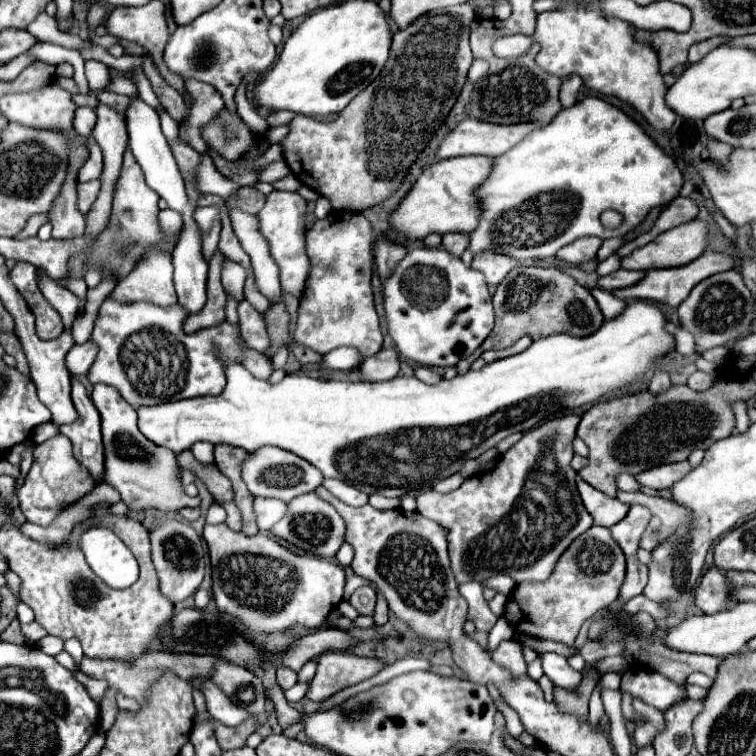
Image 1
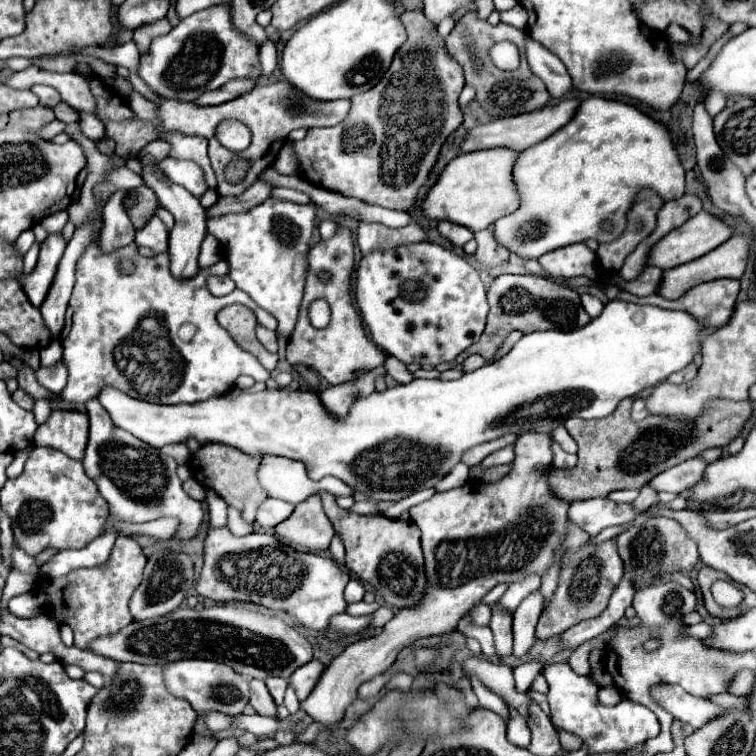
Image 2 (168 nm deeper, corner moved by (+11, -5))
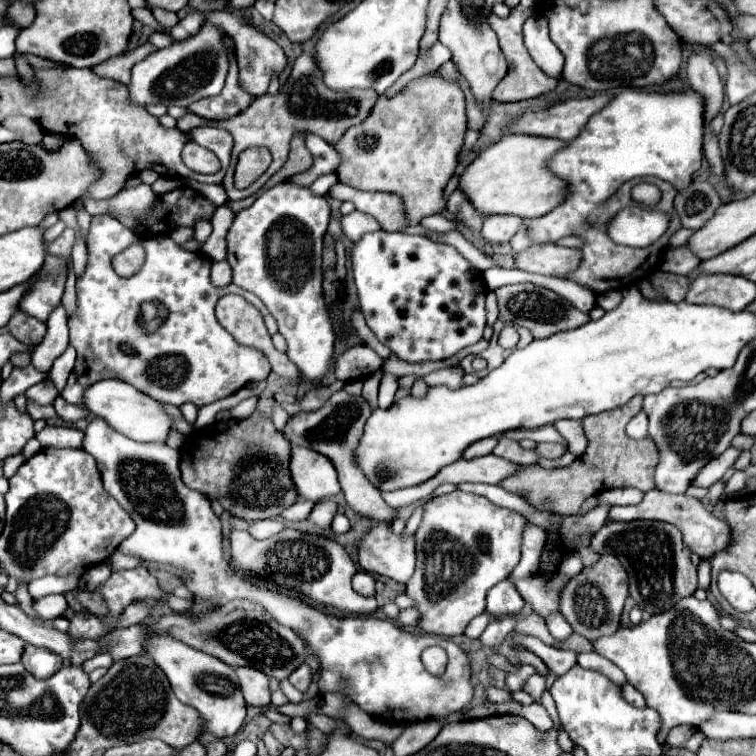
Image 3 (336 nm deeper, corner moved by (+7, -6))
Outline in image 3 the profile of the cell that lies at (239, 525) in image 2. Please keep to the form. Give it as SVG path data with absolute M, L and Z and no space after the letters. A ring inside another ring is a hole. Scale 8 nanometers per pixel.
M264 519L261 522L251 522L249 524L249 534L253 538L269 538L275 536L277 532L281 532L285 526L281 520Z

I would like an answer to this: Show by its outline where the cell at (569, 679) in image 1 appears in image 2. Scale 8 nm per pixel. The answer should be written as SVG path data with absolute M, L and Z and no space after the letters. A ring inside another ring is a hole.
M555 663L543 669L543 675L549 683L549 705L551 705L551 721L557 729L565 729L581 737L587 745L587 753L605 753L605 751L631 751L637 745L643 745L647 739L659 733L659 721L655 713L639 703L623 699L613 707L605 707L597 699L599 685L591 677L577 675L567 663Z

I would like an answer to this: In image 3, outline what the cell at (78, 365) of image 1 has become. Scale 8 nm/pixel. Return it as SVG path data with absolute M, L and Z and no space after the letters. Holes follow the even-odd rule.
M43 380L43 382L35 384L35 386L31 386L25 392L25 396L29 400L33 400L33 402L39 402L39 404L51 404L59 396L59 390L55 388L55 384L51 380Z

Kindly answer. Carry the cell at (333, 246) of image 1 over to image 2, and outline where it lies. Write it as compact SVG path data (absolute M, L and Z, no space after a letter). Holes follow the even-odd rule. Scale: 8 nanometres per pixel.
M339 227L337 235L329 241L319 241L309 251L309 273L305 285L305 297L301 303L299 319L293 331L293 337L287 345L287 361L291 365L305 365L315 369L329 385L351 381L361 373L367 373L385 361L385 353L367 339L361 317L357 315L351 299L351 273L353 273L353 239L349 229ZM327 271L329 281L321 281L319 273ZM315 299L325 299L331 309L331 321L325 329L315 329L309 323L309 305Z

